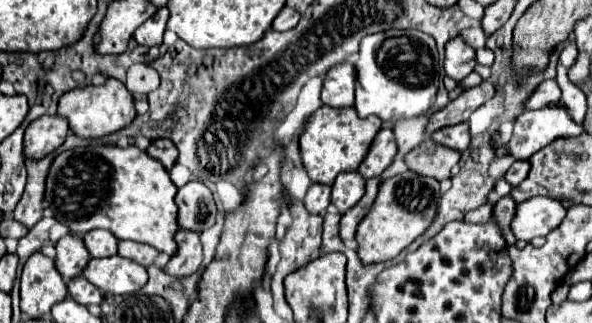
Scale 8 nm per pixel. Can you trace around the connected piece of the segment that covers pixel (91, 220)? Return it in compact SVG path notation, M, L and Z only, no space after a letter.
M93 144L93 146L77 146L71 150L63 150L55 154L49 174L45 180L45 206L53 210L55 220L65 224L73 234L85 234L95 228L105 228L115 234L117 240L135 240L145 242L159 252L173 254L175 246L175 232L177 232L177 206L175 206L175 192L177 186L171 182L167 170L151 158L147 152L139 150L137 146L119 148L113 144Z

